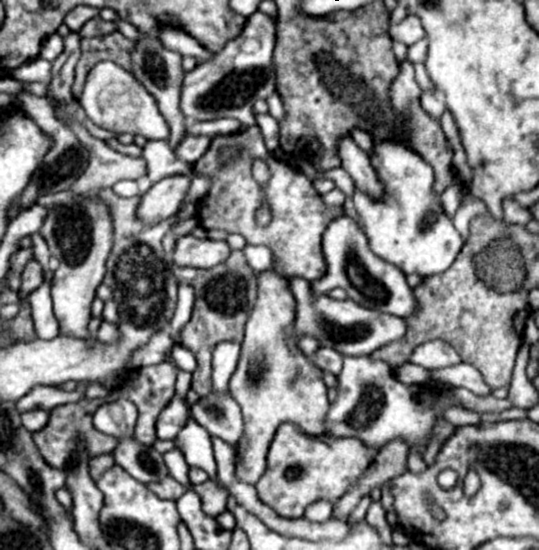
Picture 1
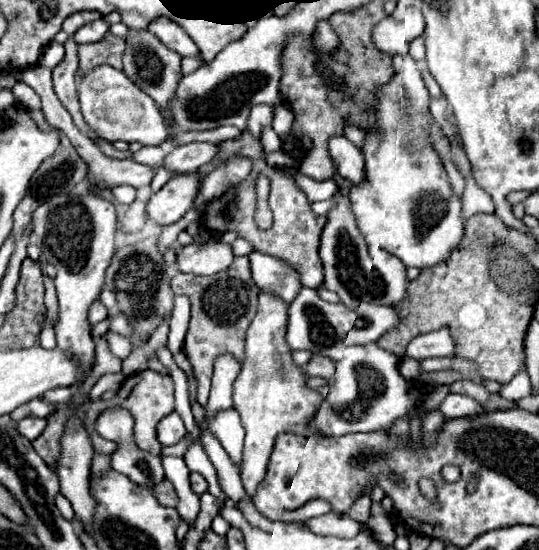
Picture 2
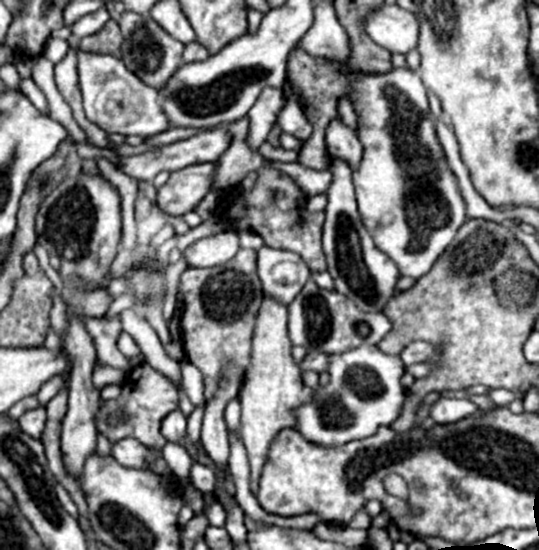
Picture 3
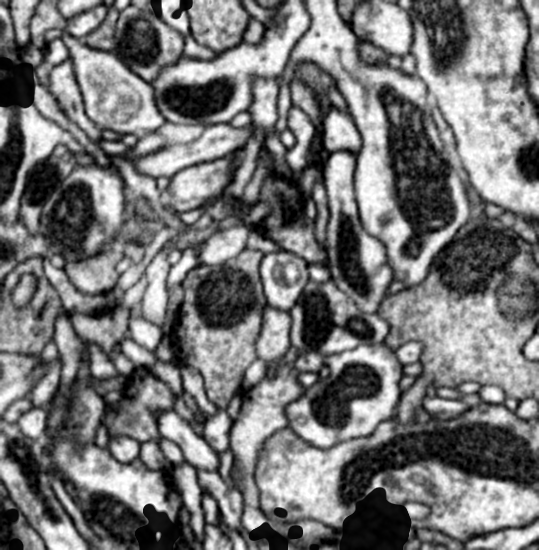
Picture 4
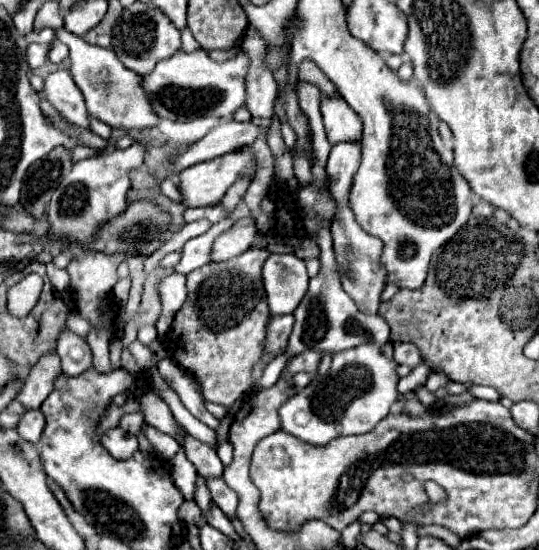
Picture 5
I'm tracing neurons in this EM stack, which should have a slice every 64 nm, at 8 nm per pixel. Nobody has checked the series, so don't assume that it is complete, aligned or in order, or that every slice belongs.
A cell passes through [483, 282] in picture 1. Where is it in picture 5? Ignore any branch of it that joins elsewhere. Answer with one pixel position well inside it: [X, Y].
[486, 292]

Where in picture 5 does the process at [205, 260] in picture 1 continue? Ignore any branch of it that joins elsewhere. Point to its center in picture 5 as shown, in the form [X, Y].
[230, 244]

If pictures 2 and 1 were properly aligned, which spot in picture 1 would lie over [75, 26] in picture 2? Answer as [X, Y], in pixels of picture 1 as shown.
[77, 19]

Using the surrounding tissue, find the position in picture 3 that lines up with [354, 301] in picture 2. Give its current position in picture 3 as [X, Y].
[356, 294]

